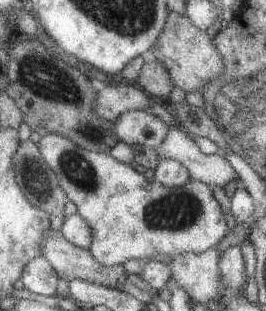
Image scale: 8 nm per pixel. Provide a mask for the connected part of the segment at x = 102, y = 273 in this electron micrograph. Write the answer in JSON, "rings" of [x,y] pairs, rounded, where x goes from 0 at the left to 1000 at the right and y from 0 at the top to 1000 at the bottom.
{"rings":[[[188,733],[158,749],[154,823],[203,859],[218,891],[248,904],[282,894],[432,929],[477,904],[455,849],[402,859],[372,852],[335,804],[267,788],[226,743]]]}

